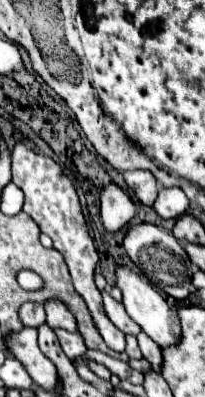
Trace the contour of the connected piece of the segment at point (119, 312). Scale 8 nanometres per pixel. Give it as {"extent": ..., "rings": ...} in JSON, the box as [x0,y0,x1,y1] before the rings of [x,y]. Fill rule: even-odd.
{"extent":[102,291,140,335],"rings":[[[102,291],[102,299],[104,299],[104,311],[106,311],[108,319],[110,319],[124,335],[138,335],[138,333],[140,333],[140,327],[128,317],[128,313],[126,313],[126,309],[124,309],[122,303],[114,301],[108,291]]]}

